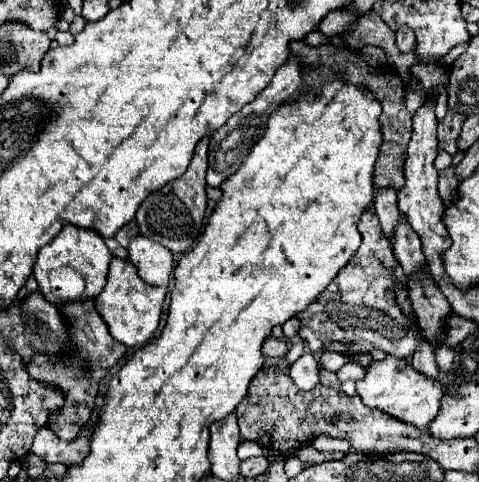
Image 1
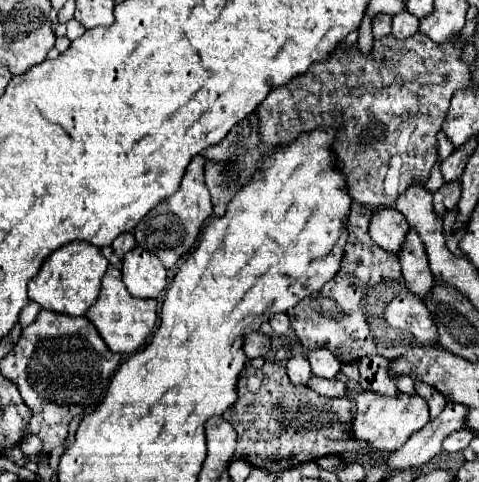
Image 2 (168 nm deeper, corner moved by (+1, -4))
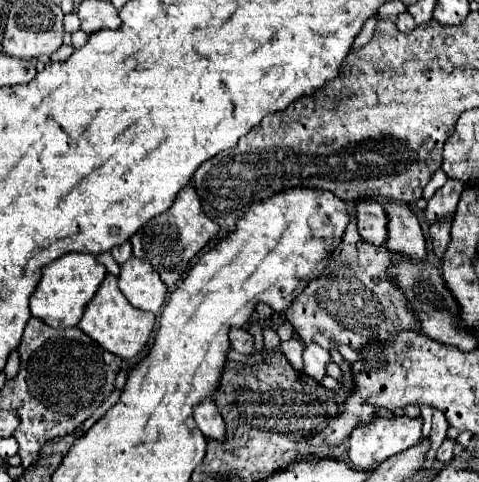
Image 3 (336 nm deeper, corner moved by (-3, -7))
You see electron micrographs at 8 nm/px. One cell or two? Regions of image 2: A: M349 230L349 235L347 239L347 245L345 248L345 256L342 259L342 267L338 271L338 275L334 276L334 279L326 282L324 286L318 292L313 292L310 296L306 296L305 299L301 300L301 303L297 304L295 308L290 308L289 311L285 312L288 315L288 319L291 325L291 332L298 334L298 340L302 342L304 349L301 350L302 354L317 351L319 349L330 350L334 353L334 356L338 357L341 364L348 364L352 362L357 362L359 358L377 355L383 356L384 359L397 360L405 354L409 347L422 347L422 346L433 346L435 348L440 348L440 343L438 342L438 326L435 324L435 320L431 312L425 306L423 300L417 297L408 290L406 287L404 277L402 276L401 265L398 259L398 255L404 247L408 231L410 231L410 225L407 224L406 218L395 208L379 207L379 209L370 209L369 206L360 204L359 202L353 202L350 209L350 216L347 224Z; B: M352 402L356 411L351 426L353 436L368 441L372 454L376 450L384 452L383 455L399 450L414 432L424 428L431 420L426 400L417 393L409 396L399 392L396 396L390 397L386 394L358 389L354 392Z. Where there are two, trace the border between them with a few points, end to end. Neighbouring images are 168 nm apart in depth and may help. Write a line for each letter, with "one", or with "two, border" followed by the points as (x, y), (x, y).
A: two, border (373, 209), (368, 226), (370, 237), (380, 247), (397, 255)
B: one

